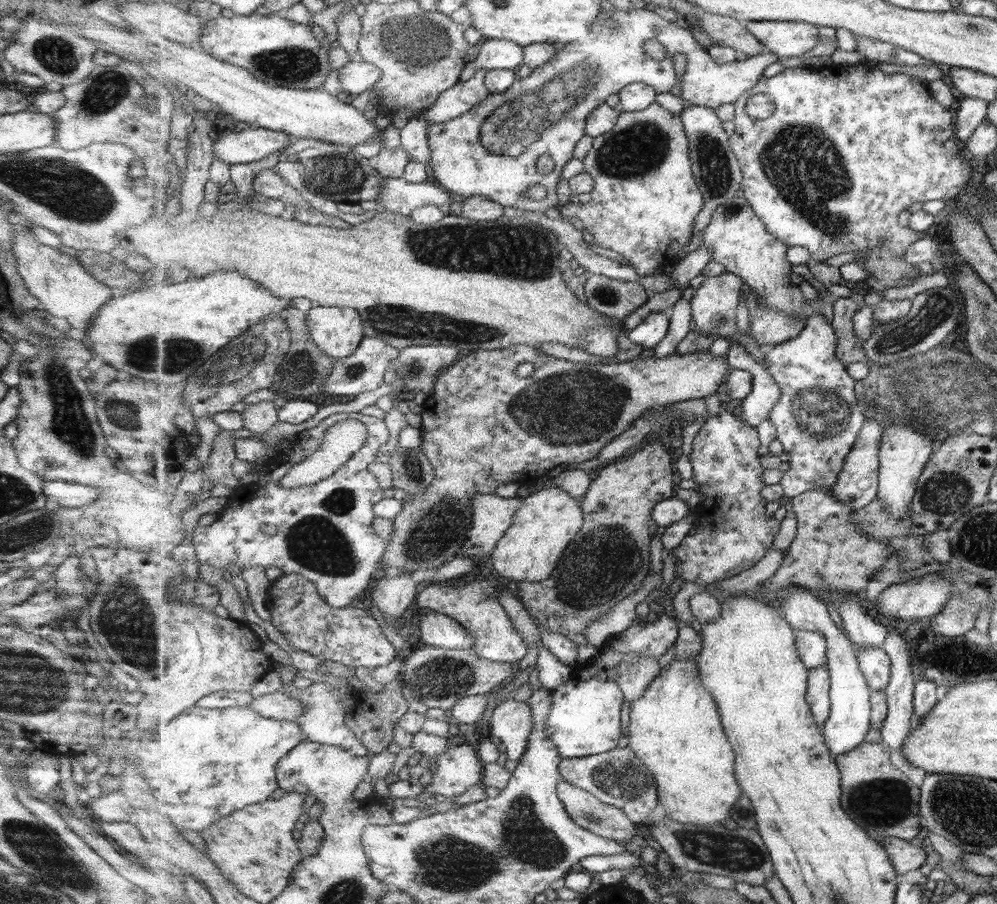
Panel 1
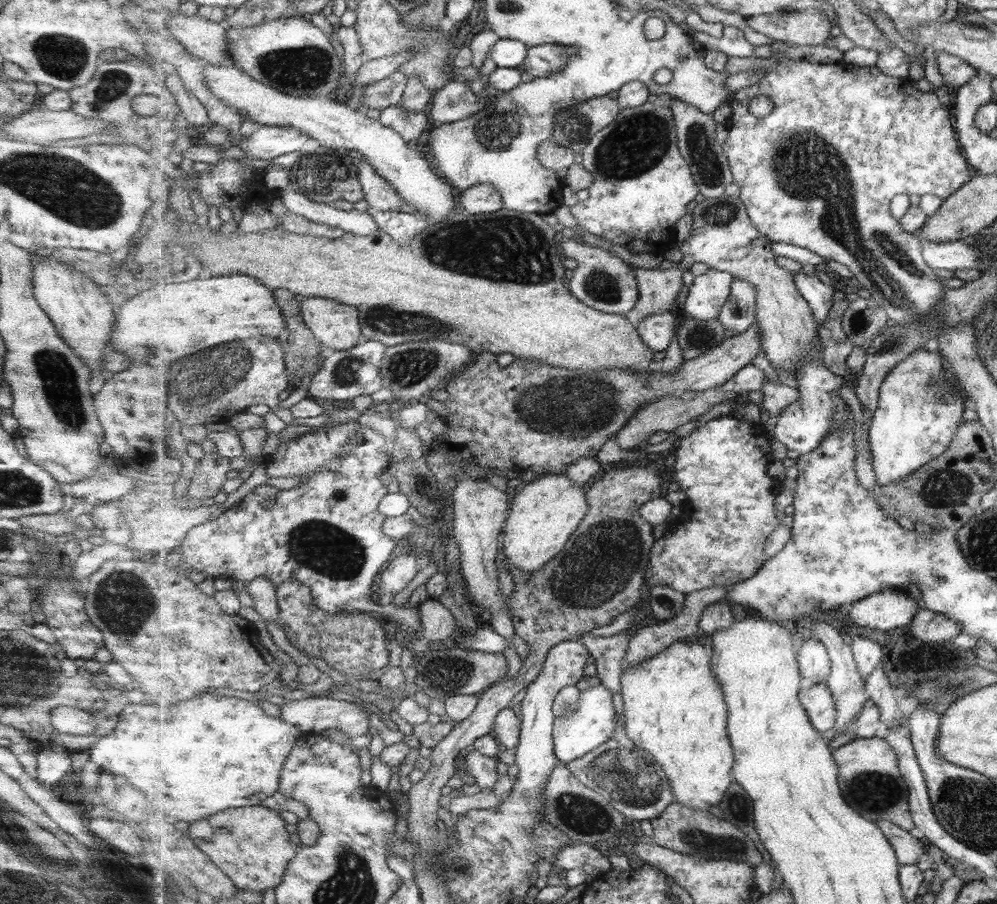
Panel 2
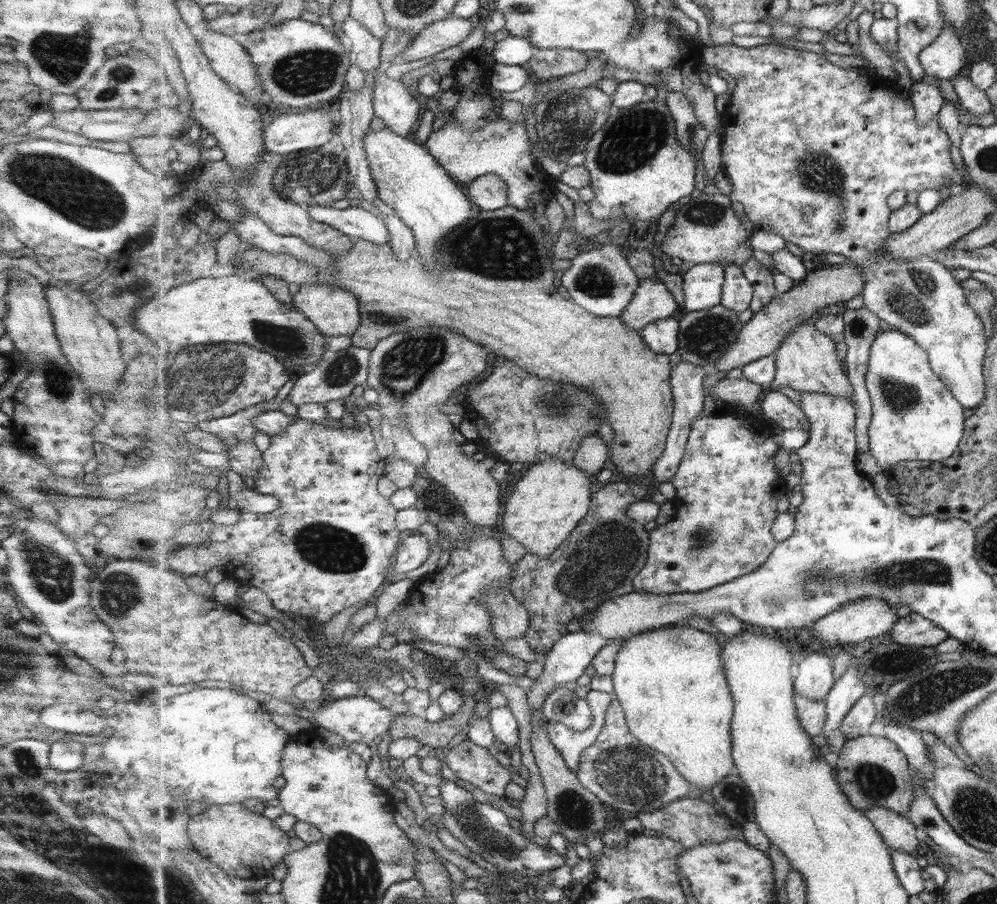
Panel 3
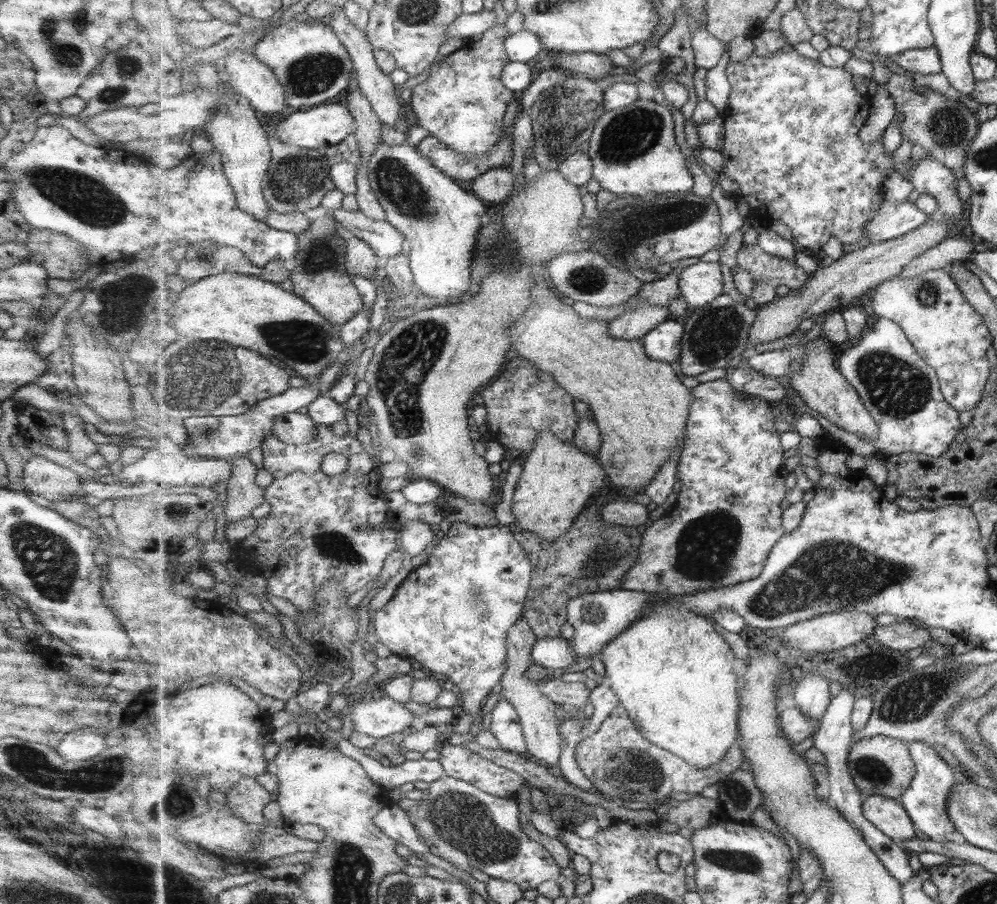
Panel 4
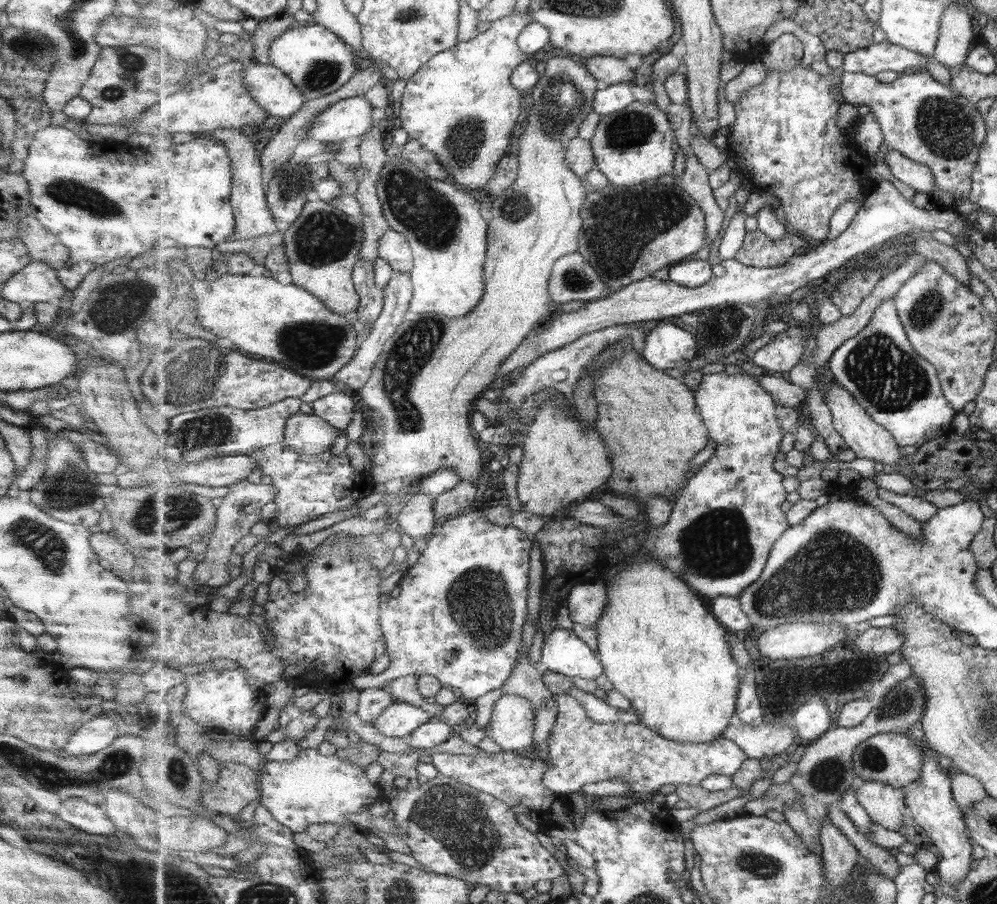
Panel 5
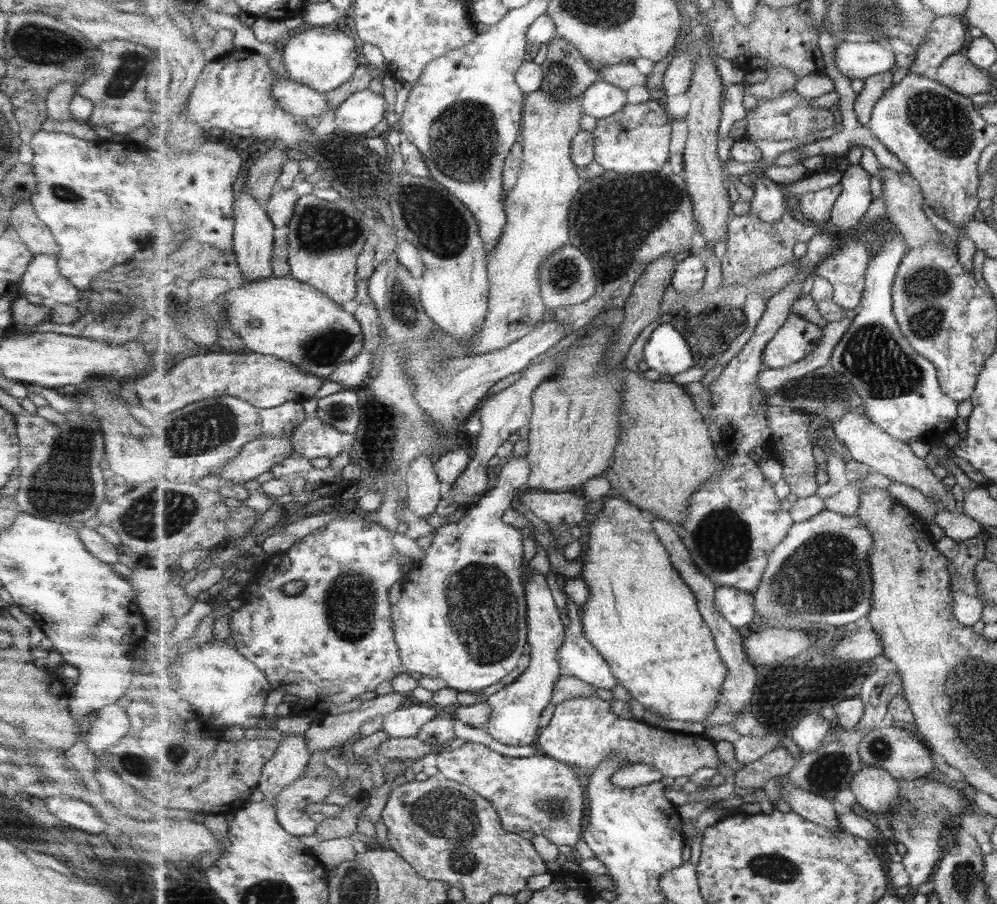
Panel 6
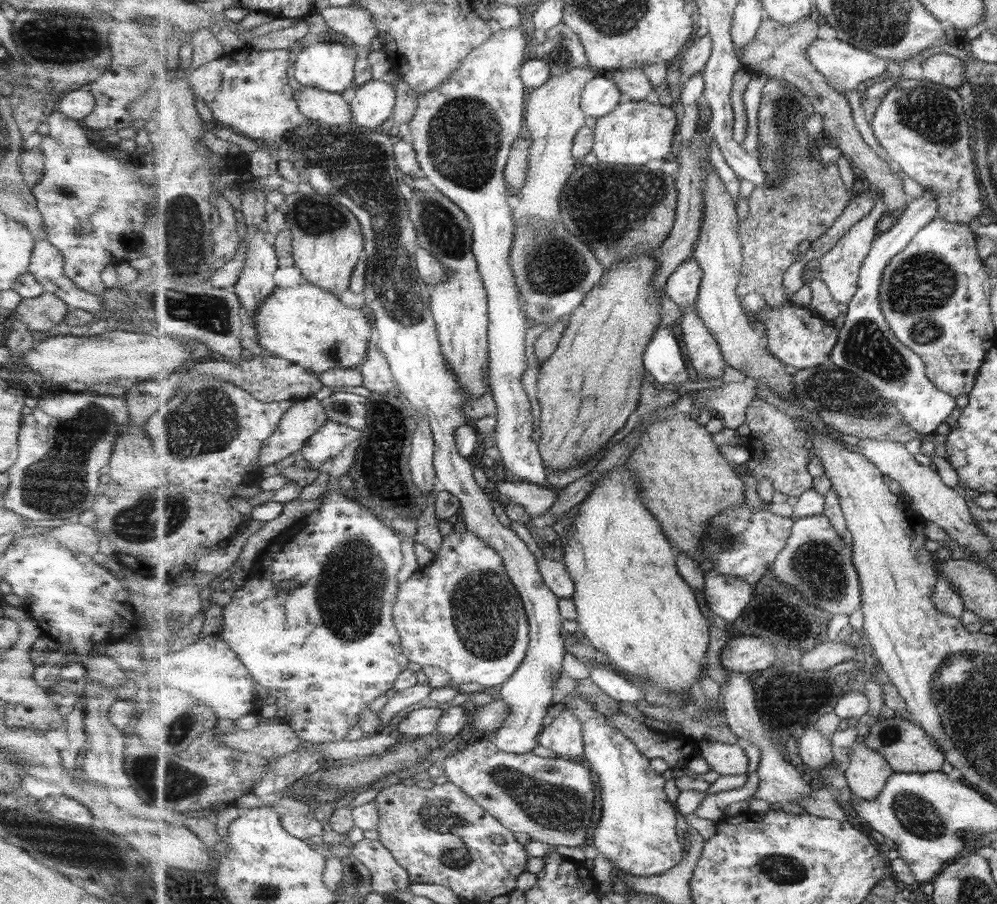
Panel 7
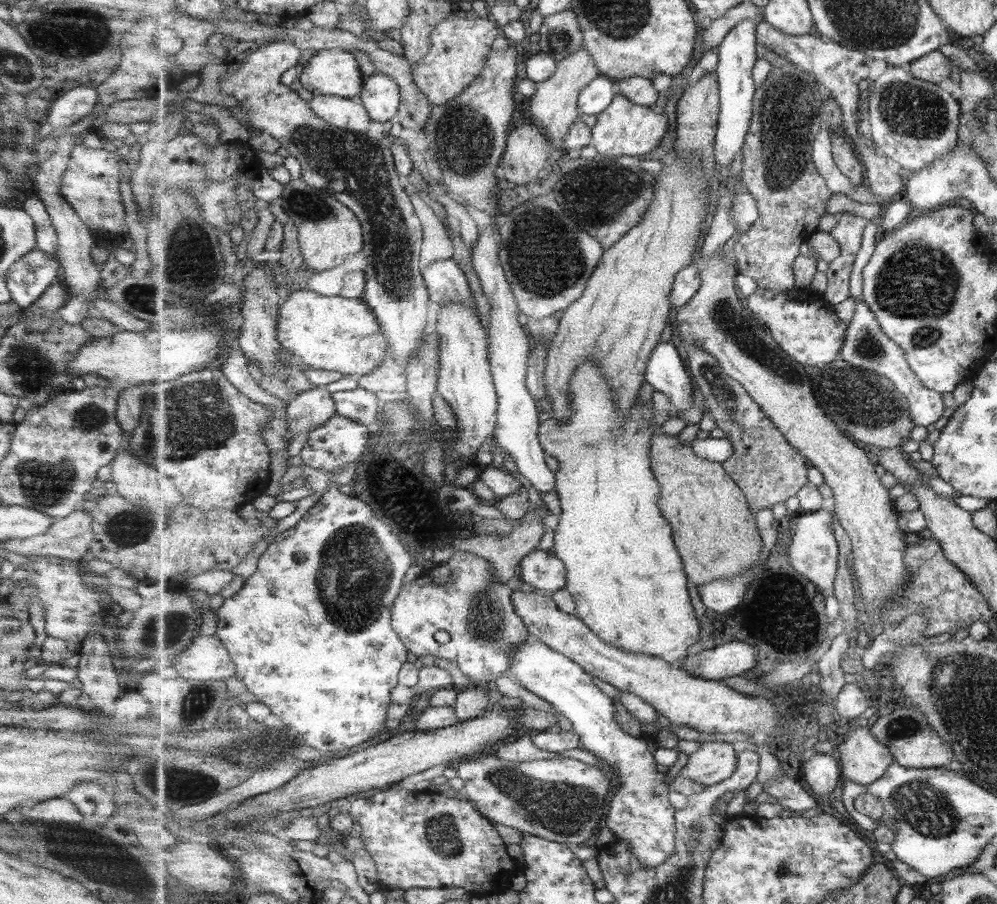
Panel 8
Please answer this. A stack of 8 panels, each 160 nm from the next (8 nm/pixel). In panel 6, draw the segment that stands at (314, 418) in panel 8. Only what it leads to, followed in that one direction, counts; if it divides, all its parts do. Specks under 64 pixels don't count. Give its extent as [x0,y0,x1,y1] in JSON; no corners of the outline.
[213,435,294,485]

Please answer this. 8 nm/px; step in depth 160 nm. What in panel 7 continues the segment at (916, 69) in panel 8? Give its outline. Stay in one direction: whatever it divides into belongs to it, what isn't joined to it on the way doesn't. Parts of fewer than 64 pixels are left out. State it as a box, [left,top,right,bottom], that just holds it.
[921,53,966,88]

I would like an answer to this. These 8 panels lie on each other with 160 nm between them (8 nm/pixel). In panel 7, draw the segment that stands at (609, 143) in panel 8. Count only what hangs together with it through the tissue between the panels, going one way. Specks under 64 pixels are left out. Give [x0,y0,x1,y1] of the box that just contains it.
[592,98,679,165]

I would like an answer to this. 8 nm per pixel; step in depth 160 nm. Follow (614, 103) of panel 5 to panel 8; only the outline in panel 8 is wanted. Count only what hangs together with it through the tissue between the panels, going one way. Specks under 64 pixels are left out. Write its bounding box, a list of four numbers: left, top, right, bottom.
[579,75,617,116]

